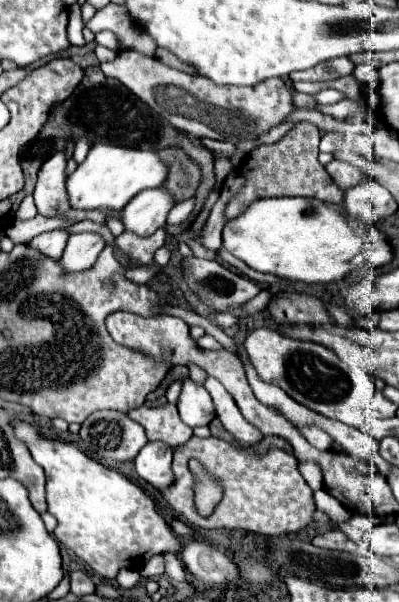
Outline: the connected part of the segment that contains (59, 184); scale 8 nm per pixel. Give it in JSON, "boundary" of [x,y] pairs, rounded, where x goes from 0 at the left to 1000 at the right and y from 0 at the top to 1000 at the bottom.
{"boundary":[[[143,252],[128,259],[98,282],[98,299],[88,309],[88,339],[98,355],[108,359],[163,359],[188,369],[198,365],[233,365],[263,369],[263,352],[203,352],[193,346],[173,346],[173,329],[163,322],[163,276],[168,262],[163,252]]]}

